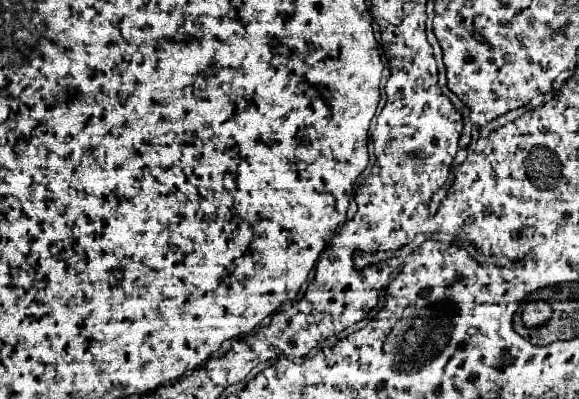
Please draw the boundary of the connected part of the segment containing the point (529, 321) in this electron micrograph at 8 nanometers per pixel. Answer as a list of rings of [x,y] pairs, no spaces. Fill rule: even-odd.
[[[532,301],[524,307],[524,313],[522,313],[522,319],[524,319],[524,325],[526,327],[538,327],[542,323],[546,323],[552,315],[552,309],[550,309],[550,303],[546,301]]]

